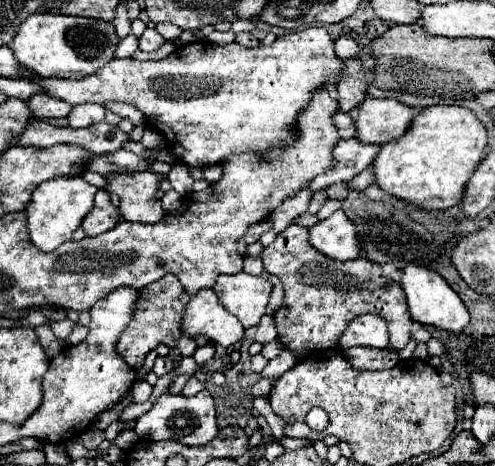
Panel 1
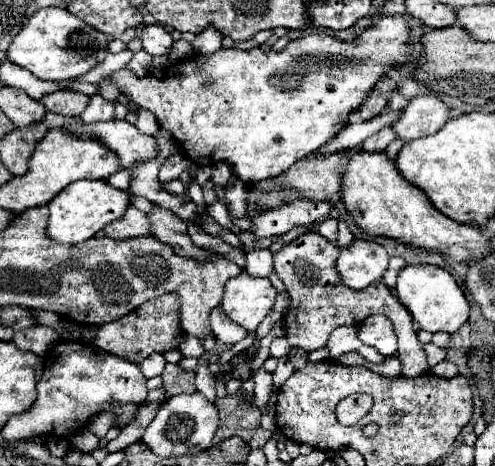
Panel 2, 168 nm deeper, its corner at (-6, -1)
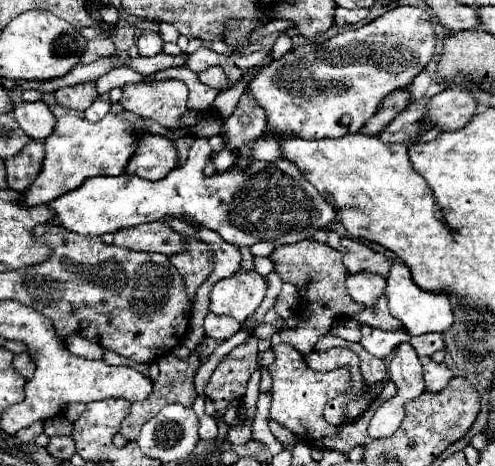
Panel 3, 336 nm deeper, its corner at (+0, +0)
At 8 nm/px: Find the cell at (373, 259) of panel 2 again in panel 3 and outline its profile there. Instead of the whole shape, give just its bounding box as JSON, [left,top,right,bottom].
[345,271,385,307]

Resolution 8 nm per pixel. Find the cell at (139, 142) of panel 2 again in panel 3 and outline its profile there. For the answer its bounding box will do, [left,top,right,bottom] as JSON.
[125,135,177,181]

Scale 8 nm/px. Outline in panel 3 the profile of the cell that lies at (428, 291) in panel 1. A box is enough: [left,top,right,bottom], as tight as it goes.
[387,261,453,335]

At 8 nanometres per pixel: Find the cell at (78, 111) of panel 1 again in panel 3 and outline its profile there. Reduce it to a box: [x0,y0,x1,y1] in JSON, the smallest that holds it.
[83,95,111,121]

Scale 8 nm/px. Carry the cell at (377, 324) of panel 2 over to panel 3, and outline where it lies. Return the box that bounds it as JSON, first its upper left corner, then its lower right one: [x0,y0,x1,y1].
[361,325,411,359]

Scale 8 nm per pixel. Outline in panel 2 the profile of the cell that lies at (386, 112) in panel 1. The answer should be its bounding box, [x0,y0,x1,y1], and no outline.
[393,96,451,140]

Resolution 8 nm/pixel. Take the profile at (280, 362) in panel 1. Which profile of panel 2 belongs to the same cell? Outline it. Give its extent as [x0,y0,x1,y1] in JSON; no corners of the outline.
[253,368,271,414]

